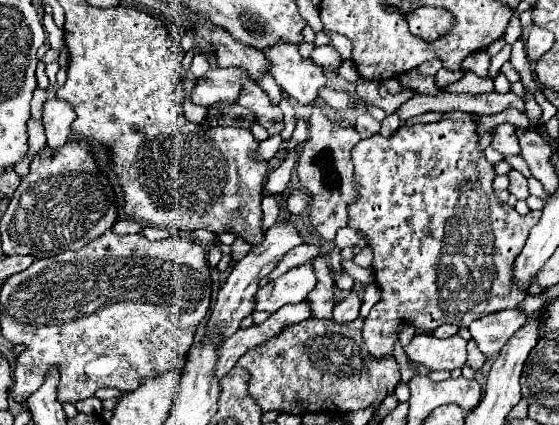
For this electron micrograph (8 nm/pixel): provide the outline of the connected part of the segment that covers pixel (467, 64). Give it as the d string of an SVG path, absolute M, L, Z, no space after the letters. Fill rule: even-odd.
M480 52L478 56L468 56L464 62L462 62L462 68L470 68L472 72L476 72L478 76L486 78L488 76L488 68L490 68L490 58L486 52Z

